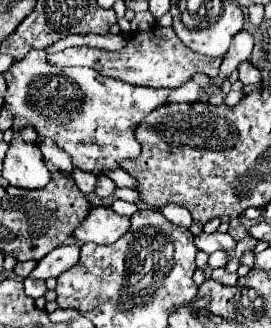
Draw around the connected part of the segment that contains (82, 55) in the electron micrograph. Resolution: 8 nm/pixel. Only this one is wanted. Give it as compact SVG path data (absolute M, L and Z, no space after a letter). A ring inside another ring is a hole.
M151 26L145 32L135 32L131 42L119 52L107 52L97 48L67 48L57 54L47 54L47 60L55 66L89 66L97 70L101 76L115 78L135 86L149 86L149 88L179 88L195 72L205 72L209 78L217 74L221 60L219 58L205 58L189 50L173 32L173 28Z

